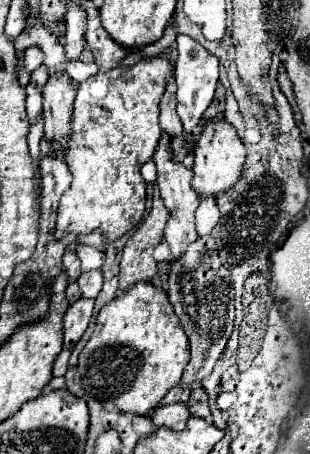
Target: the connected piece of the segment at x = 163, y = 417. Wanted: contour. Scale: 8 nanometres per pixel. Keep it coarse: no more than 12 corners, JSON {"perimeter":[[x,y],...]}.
{"perimeter":[[187,403],[157,407],[153,423],[181,431],[191,417]]}

